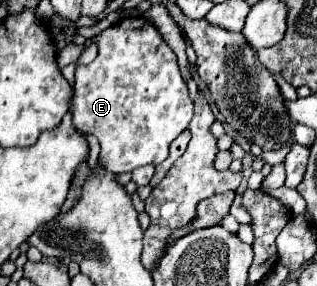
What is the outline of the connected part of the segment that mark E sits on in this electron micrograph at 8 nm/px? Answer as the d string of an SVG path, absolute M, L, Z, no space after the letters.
M126 16L122 20L118 20L114 26L106 28L100 36L94 38L94 42L98 44L98 56L94 62L90 62L88 66L82 66L82 64L76 64L76 72L74 72L74 100L72 100L72 124L80 130L80 132L86 132L86 134L92 134L98 138L102 150L100 150L100 164L114 172L114 174L120 174L120 172L132 172L134 168L138 166L146 166L146 164L160 164L162 160L166 160L168 156L168 146L170 142L184 130L188 128L190 120L192 120L192 114L194 114L194 106L192 106L192 98L190 98L190 92L188 92L188 86L180 74L180 68L176 64L176 54L172 52L172 48L164 42L164 38L160 36L160 32L156 30L156 26L146 20L144 16Z

